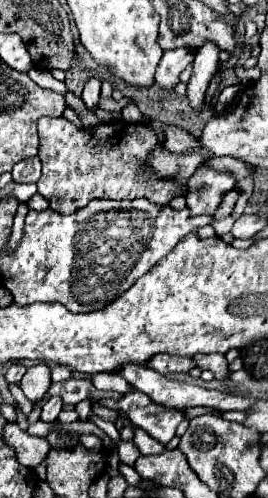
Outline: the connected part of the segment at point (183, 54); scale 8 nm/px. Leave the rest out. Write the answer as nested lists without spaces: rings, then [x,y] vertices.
[[[172,49],[172,51],[164,51],[162,53],[162,63],[158,61],[156,67],[156,81],[160,87],[166,89],[174,89],[174,85],[178,83],[180,71],[190,65],[194,61],[194,53],[188,49]]]

